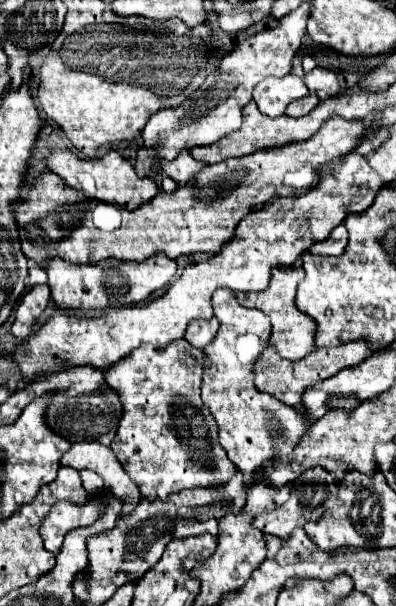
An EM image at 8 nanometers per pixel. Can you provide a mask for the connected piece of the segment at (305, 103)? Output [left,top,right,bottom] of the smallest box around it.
[285,95,319,117]

